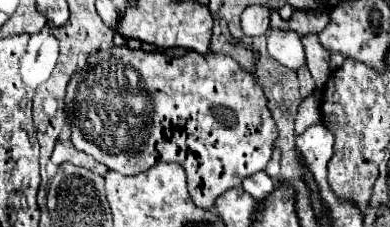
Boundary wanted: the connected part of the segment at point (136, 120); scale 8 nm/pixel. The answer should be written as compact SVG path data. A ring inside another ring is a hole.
M111 47L103 57L91 57L83 69L79 69L67 87L65 109L69 113L67 123L71 125L71 141L73 145L91 155L95 161L107 165L109 169L123 175L137 175L151 169L159 161L175 161L171 157L171 149L167 149L167 121L171 125L183 125L179 117L191 117L191 113L199 113L199 165L183 165L187 175L187 189L193 203L201 209L213 209L215 199L227 189L241 187L241 181L261 169L267 167L273 143L277 139L275 119L267 107L267 97L255 81L255 75L243 69L233 57L225 53L197 53L189 51L183 57L169 57L159 51L143 51L143 49L127 49L127 47ZM183 85L227 85L227 117L211 117L207 113L207 105L199 101L191 101L187 105L187 93L183 93Z

